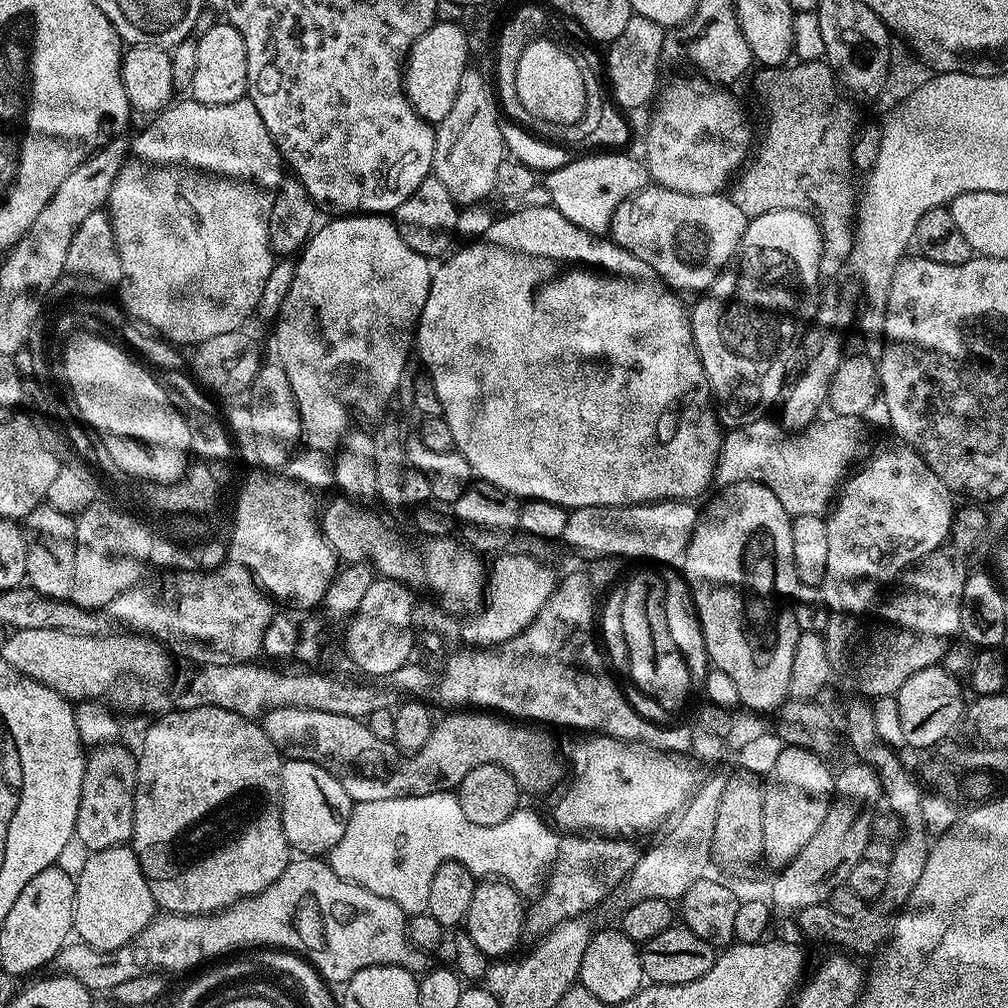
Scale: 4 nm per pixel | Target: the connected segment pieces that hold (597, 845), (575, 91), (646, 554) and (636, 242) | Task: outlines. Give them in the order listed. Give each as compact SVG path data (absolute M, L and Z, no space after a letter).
M576 834L568 838L561 846L560 853L551 861L546 887L527 909L527 931L547 934L567 920L588 914L591 908L598 907L607 896L609 899L636 866L638 848L636 850L632 844L635 843L628 838L609 838L599 834Z
M533 38L522 50L518 61L517 90L519 101L531 114L546 118L550 123L573 125L589 111L586 82L577 63L570 58L563 43L555 44L547 38Z
M655 500L652 504L574 508L568 513L562 540L570 547L585 552L588 558L637 556L640 560L676 562L688 549L688 543L696 529L698 519L696 506L687 500Z
M659 186L643 188L637 196L630 197L618 210L614 210L610 239L613 244L630 250L646 266L650 266L664 280L669 288L677 293L696 292L707 293L708 287L718 278L718 274L729 266L728 259L737 255L740 239L746 230L749 217L734 206L734 202L724 194L715 196L695 196L694 194L682 194L678 190L670 190Z

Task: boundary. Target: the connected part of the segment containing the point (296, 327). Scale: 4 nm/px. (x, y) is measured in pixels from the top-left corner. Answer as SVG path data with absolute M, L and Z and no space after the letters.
M344 214L332 218L329 224L321 223L308 237L294 264L294 282L290 282L290 294L286 294L286 302L282 302L282 310L274 321L276 327L275 359L286 370L286 378L290 378L290 387L294 389L294 398L300 415L300 426L307 447L321 450L332 450L343 441L345 432L353 427L352 415L383 417L392 395L400 388L404 380L404 371L408 368L408 352L413 351L416 324L422 314L422 306L426 306L426 294L430 294L430 282L434 271L429 257L418 254L406 246L402 234L398 234L395 223L384 214Z

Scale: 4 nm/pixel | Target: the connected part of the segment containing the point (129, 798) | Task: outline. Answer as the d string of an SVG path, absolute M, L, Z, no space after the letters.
M105 746L87 753L84 761L84 777L82 778L82 794L78 802L78 818L76 819L75 839L80 840L89 853L102 852L111 848L127 845L134 830L134 794L136 793L136 762L132 756L120 746Z

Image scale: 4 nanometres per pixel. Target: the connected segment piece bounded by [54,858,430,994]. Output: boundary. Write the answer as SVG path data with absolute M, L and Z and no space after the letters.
M320 858L293 859L269 888L257 896L247 896L245 900L231 904L223 912L211 916L157 915L136 940L114 952L103 952L94 950L88 944L69 942L56 956L54 968L57 973L78 978L78 982L82 982L82 986L93 993L104 994L114 986L122 986L122 982L130 982L139 976L188 972L199 964L204 966L217 958L227 957L227 952L240 954L245 950L259 949L283 950L303 957L320 973L321 979L332 986L347 984L354 974L358 974L358 970L366 970L370 966L398 966L413 974L423 974L430 968L429 953L408 941L406 913L394 902L362 886L351 884L349 880L340 880L338 874L332 872L331 863Z

